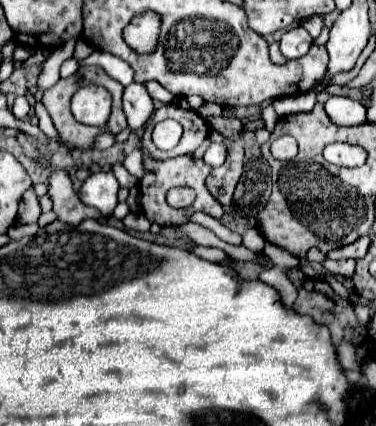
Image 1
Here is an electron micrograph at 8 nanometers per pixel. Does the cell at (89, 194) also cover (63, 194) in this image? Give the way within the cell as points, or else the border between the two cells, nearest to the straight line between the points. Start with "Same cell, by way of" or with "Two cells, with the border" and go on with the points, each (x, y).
Two cells, with the border (77, 192), (79, 201), (82, 204), (92, 207), (93, 209), (96, 209), (98, 212), (100, 212), (102, 219)

